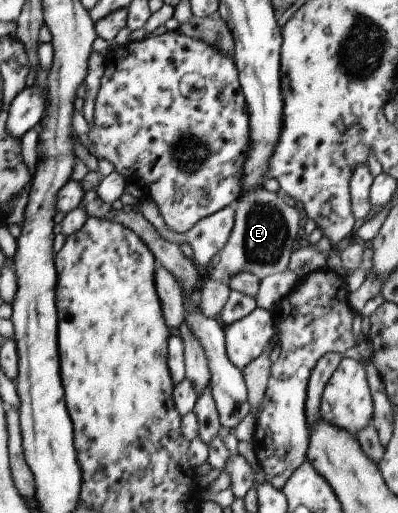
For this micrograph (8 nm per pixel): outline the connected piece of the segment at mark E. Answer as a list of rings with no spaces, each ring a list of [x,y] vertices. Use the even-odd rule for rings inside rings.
[[[256,185],[239,195],[233,202],[233,227],[226,244],[219,250],[210,279],[223,283],[237,272],[250,272],[258,280],[265,276],[287,271],[288,255],[298,246],[301,237],[300,214],[279,191],[266,191]]]

